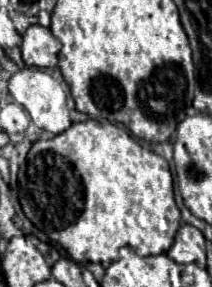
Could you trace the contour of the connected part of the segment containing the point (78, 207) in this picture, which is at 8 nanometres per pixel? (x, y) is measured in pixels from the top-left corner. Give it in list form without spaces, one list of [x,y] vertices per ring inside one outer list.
[[[88,119],[74,123],[54,139],[36,141],[28,151],[18,185],[24,215],[52,241],[60,243],[76,263],[100,263],[108,267],[118,259],[120,247],[132,247],[138,255],[166,253],[180,227],[180,209],[174,201],[174,179],[168,161],[144,149],[124,127],[114,123]]]

